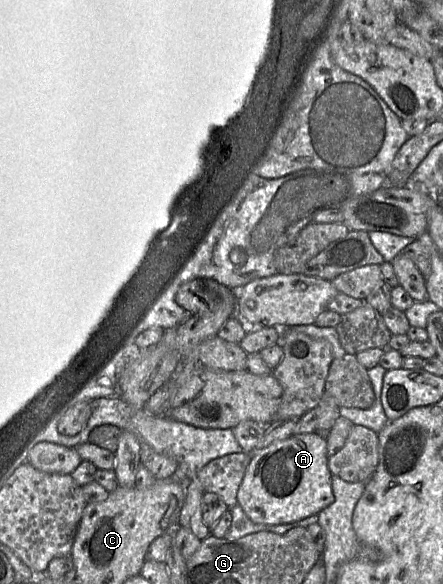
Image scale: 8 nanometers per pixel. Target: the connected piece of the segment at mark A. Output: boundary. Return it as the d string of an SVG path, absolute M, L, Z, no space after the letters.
M324 434L293 435L257 448L251 455L237 493L238 505L256 524L279 525L300 521L330 506L335 497Z

